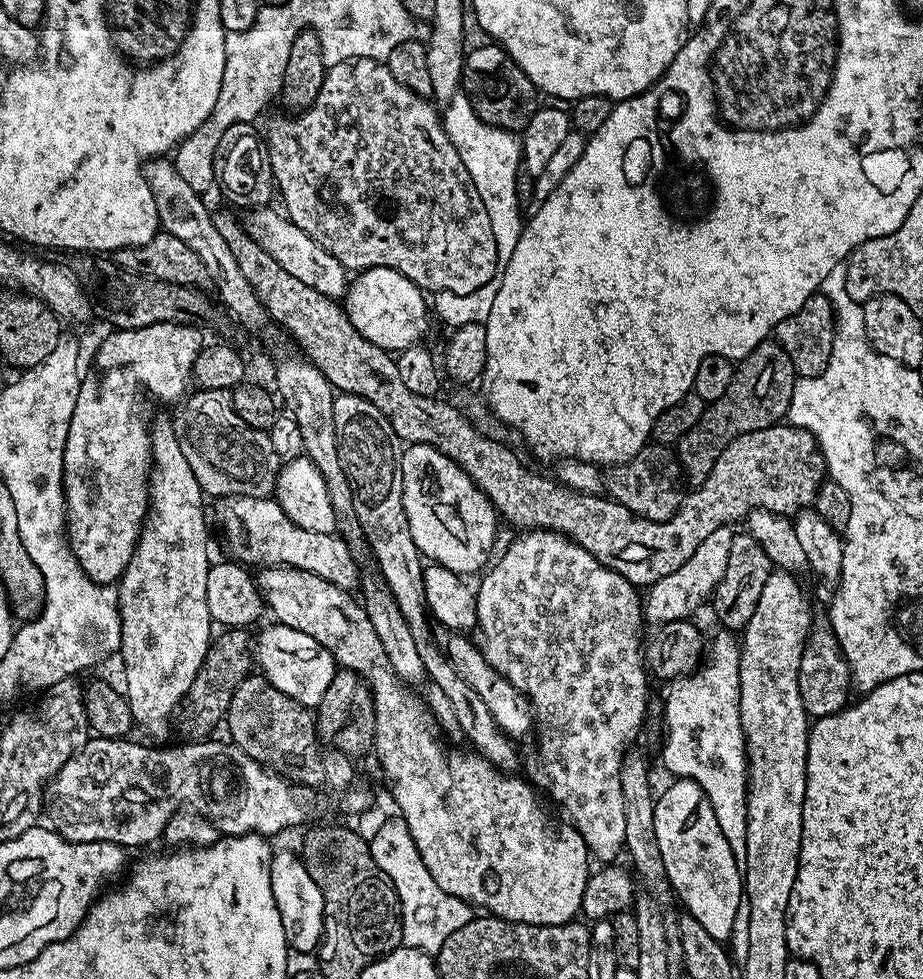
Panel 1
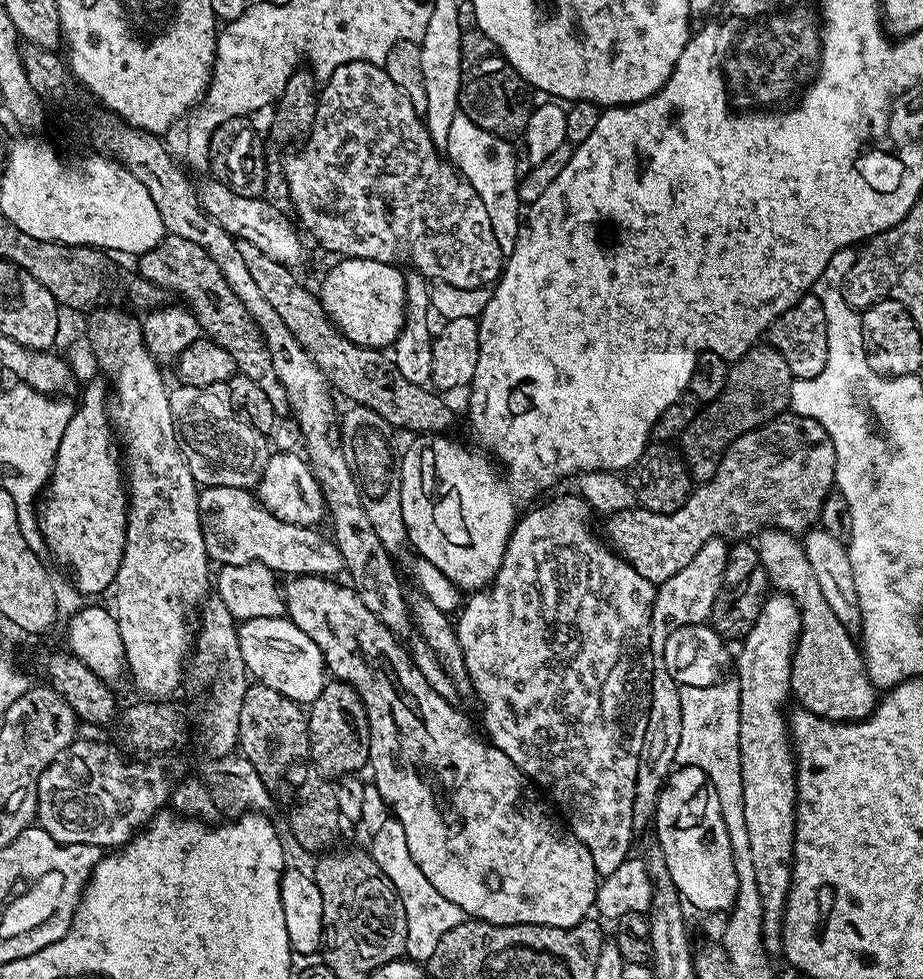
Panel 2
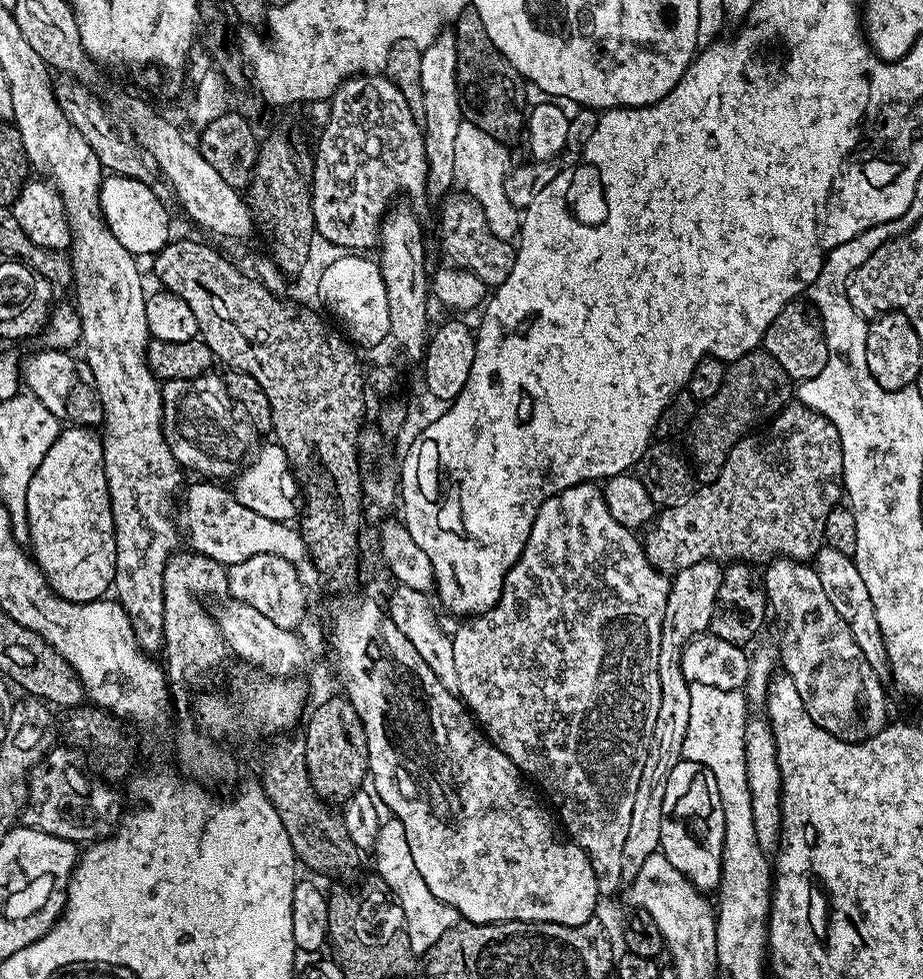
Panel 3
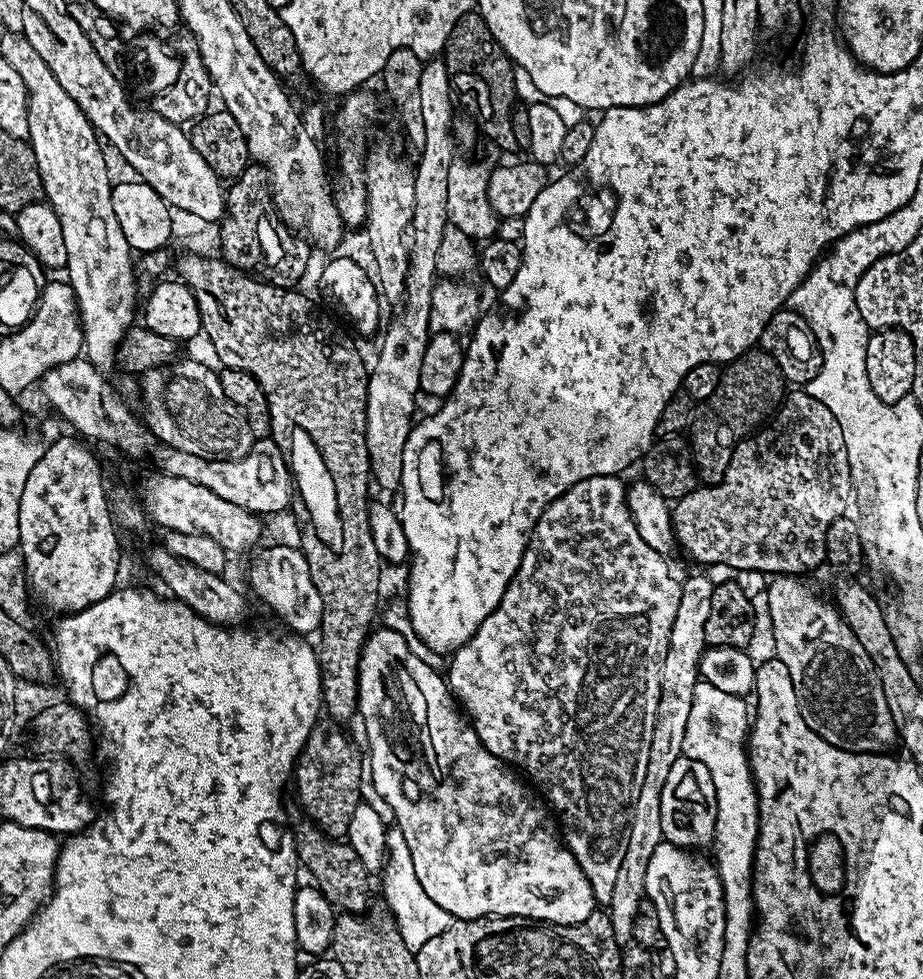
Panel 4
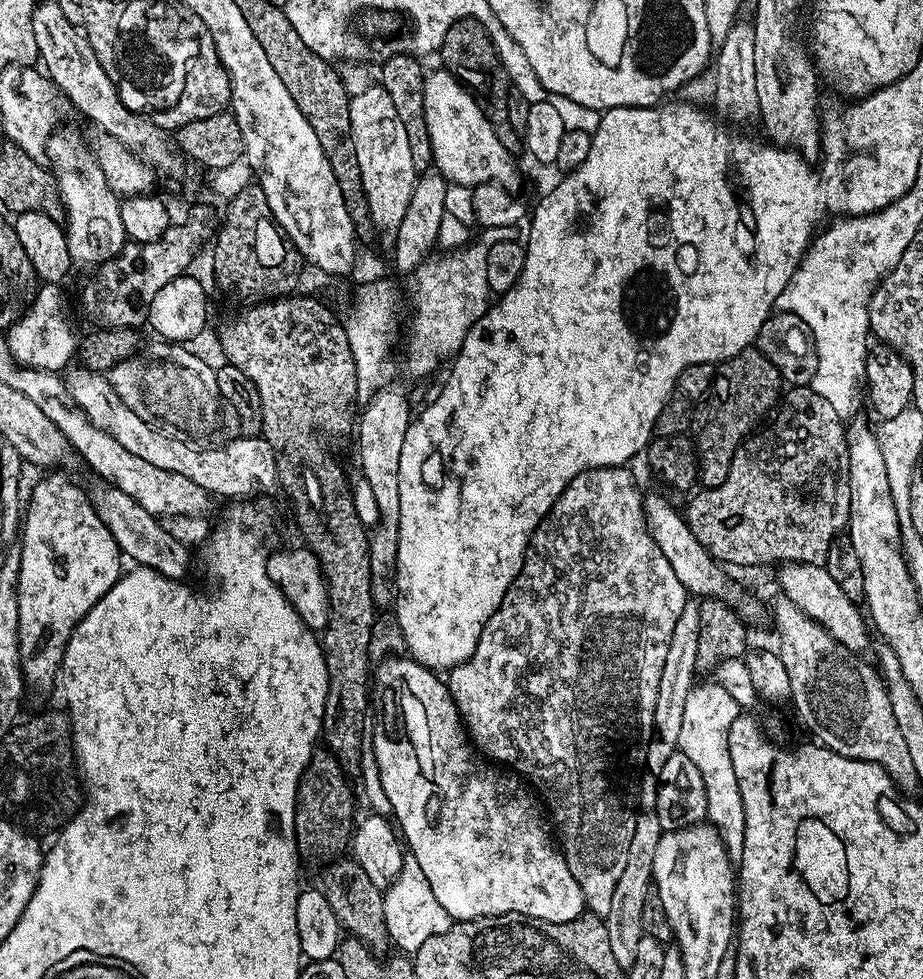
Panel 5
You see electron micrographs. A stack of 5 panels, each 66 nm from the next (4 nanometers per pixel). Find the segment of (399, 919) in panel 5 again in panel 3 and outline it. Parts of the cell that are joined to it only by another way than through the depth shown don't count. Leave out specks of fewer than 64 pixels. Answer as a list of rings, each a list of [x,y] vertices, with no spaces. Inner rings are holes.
[[[388,818],[381,823],[378,838],[374,845],[376,852],[376,868],[379,879],[383,880],[384,887],[394,897],[397,904],[402,906],[408,937],[413,953],[426,954],[455,924],[461,923],[459,912],[453,910],[449,904],[434,898],[430,894],[430,886],[422,882],[422,874],[418,874],[418,866],[414,866],[414,858],[410,854],[410,842],[406,842],[406,826],[395,818]]]

